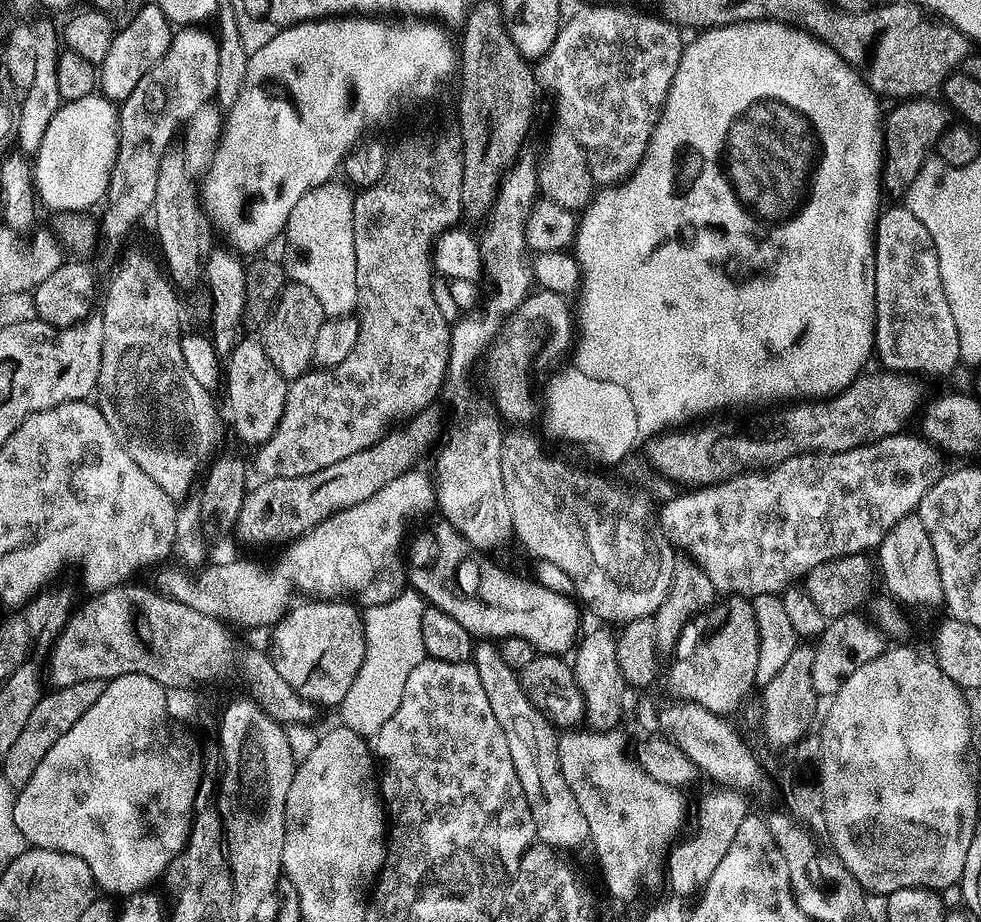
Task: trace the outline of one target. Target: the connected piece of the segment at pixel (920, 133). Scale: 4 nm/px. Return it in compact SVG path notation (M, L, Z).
M910 98L901 101L884 120L885 163L882 182L888 189L903 191L908 183L916 179L917 172L924 164L937 137L947 127L948 118L941 108L930 98Z

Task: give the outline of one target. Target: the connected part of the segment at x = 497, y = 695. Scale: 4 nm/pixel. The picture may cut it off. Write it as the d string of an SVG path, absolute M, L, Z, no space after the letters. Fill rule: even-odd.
M477 643L474 648L474 663L478 670L478 678L482 678L482 687L486 690L490 710L494 710L494 718L498 718L502 726L502 734L506 734L510 758L514 758L514 770L518 770L518 782L522 782L522 790L526 794L526 802L534 818L536 840L553 850L580 848L583 844L585 847L590 840L586 818L582 809L578 807L578 798L574 798L560 769L557 729L520 689L517 669L502 662L495 643Z

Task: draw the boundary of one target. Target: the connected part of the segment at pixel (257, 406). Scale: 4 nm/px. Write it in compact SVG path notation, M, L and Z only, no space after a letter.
M244 338L241 340L237 348L226 358L226 383L222 388L222 393L224 392L222 408L226 413L227 427L229 424L233 434L244 444L259 446L266 443L270 434L274 434L274 430L278 430L278 422L282 422L282 410L286 406L288 386L289 381L285 380L282 374L278 374L278 370L270 362L270 358L266 358L266 352L259 339Z

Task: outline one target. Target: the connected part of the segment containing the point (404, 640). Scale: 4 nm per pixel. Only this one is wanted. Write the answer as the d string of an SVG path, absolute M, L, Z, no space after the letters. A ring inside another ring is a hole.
M412 588L405 589L390 602L365 607L361 615L361 662L338 705L343 727L370 738L398 710L410 671L425 659L421 636L421 616L425 607L423 597Z

